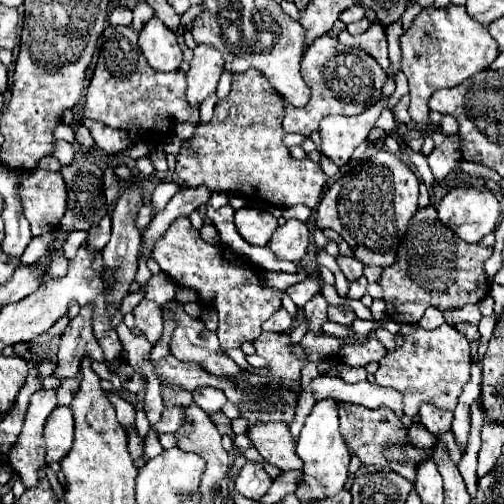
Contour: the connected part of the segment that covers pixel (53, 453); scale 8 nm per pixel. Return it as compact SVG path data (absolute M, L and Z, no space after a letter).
M55 407L45 423L45 445L47 445L47 463L61 461L74 441L74 418L69 407Z

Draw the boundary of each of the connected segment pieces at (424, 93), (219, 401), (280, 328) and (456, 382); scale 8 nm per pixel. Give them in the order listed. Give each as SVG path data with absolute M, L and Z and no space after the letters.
M463 5L429 7L423 9L413 25L401 35L401 69L409 79L409 115L417 125L429 125L429 99L433 91L449 89L471 75L487 69L499 55L497 43L489 37L489 31L469 17Z
M203 387L199 391L193 393L195 403L199 403L207 413L219 413L223 409L223 405L227 403L225 393L221 393L219 389L213 387Z
M281 309L279 313L275 313L275 317L269 317L269 319L263 323L262 329L263 331L287 333L287 331L291 329L291 323L293 323L291 315L289 315L285 309Z
M441 325L437 329L415 329L411 335L405 335L403 345L397 345L381 359L375 379L379 385L397 389L403 395L403 411L409 417L417 417L423 403L453 411L457 397L471 379L469 341L453 325Z

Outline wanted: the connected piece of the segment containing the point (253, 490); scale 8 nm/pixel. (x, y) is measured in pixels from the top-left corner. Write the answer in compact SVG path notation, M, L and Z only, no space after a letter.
M247 461L245 467L241 469L237 481L235 481L235 487L247 499L259 501L263 495L267 495L271 483L273 483L273 479L265 473L265 469L263 469L261 463Z

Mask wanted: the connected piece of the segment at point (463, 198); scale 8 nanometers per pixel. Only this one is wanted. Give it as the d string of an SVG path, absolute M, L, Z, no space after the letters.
M473 187L449 189L437 211L439 221L467 243L481 241L497 227L501 217L497 197L491 191L477 191Z

